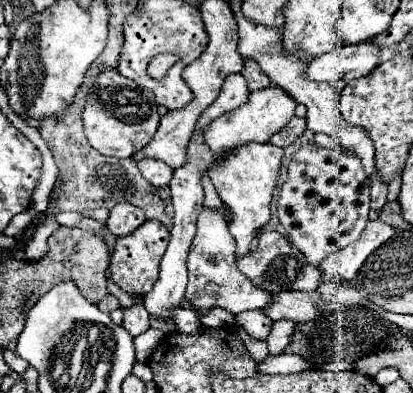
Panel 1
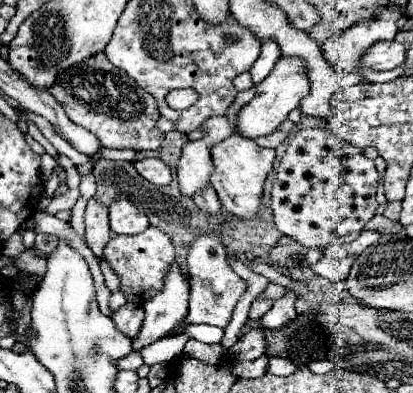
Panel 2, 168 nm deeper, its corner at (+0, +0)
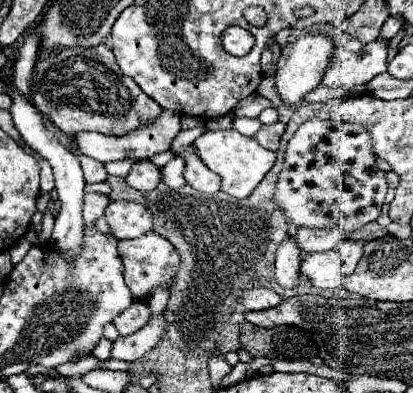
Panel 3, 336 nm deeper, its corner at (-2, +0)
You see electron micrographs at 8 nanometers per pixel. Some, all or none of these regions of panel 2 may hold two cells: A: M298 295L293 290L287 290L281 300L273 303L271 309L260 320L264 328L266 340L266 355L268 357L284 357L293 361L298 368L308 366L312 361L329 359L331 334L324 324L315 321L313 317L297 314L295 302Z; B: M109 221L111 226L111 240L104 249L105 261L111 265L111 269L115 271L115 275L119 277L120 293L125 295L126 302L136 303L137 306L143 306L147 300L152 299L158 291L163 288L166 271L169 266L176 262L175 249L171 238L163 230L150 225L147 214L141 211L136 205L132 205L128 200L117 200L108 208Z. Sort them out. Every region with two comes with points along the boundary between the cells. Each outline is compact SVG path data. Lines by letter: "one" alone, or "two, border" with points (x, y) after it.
A: two, border (298, 316), (279, 329), (264, 329)
B: two, border (149, 223), (140, 232), (112, 234)

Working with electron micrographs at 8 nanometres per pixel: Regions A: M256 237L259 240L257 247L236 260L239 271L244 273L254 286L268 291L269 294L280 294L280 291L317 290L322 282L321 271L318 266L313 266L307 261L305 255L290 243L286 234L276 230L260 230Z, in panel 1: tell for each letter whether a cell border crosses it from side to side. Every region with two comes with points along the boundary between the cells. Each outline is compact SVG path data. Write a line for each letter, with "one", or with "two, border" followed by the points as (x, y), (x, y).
A: one

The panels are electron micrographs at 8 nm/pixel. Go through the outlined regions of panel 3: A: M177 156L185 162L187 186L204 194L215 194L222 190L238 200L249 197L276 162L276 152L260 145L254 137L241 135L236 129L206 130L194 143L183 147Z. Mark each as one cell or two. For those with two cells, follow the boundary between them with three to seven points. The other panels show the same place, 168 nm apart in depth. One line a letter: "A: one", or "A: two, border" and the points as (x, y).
A: two, border (194, 143), (194, 149), (200, 160), (220, 177), (221, 189)

